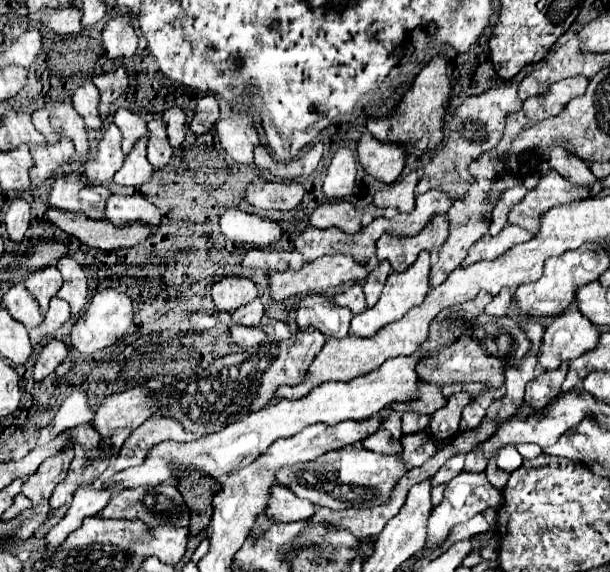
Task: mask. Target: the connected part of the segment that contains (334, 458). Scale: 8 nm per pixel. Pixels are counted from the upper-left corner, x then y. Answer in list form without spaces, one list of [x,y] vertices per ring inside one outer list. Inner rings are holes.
[[[346,445],[328,451],[314,461],[300,463],[276,473],[276,483],[288,485],[298,497],[312,501],[318,507],[348,509],[348,507],[376,507],[388,501],[396,481],[406,473],[404,461],[392,455],[380,455],[364,449],[362,445]]]

